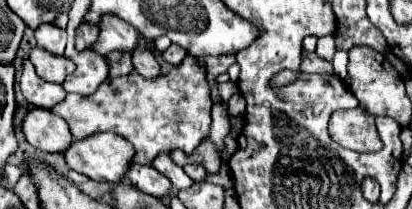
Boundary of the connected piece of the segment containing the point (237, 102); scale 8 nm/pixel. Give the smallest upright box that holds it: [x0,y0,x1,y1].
[228,94,246,116]

